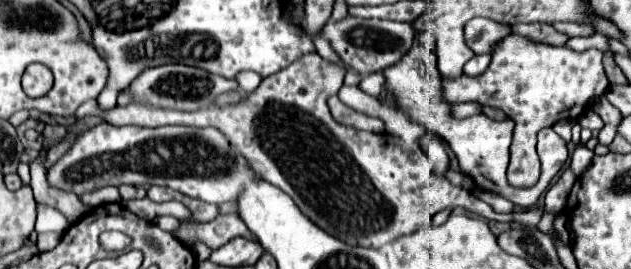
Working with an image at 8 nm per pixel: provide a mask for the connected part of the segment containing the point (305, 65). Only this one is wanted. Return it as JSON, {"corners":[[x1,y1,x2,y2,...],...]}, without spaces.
{"corners":[[309,52,299,56,289,68,269,78,263,78,259,88,243,96,243,100,237,104,229,104,223,108,209,106,197,112,179,112,179,110,165,110,165,108,163,110,147,108,143,104,129,102,123,108,117,106,117,124,119,126,137,124,147,128,167,126,167,124,217,128,229,140,231,148,251,164,257,176,283,188,311,222,315,222,327,234,343,234,335,238,351,246,381,248,383,244,389,244,399,236,411,234,422,226,431,226,433,216,447,206,467,208,469,212,483,216,487,220,499,220,499,222,513,220,509,218,509,214,497,214,489,204,473,196,469,190,461,186,453,186,445,176,435,174,425,154,425,148,419,142,423,136,427,136,426,129,422,125,411,122,404,113,381,103,381,108,375,112,374,117,380,118,385,123,383,134,355,130,351,126,335,122,329,112,327,98,339,92,339,88,343,86,345,72,347,68,343,68,341,64,333,64,321,58,317,52]]}

